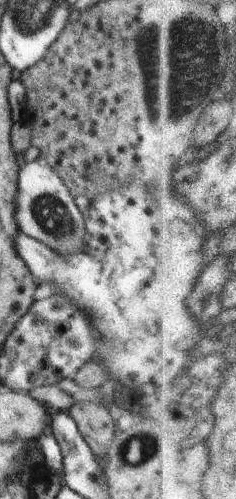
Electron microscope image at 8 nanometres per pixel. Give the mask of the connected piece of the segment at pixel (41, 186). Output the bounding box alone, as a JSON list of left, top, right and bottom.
[16,159,86,254]

